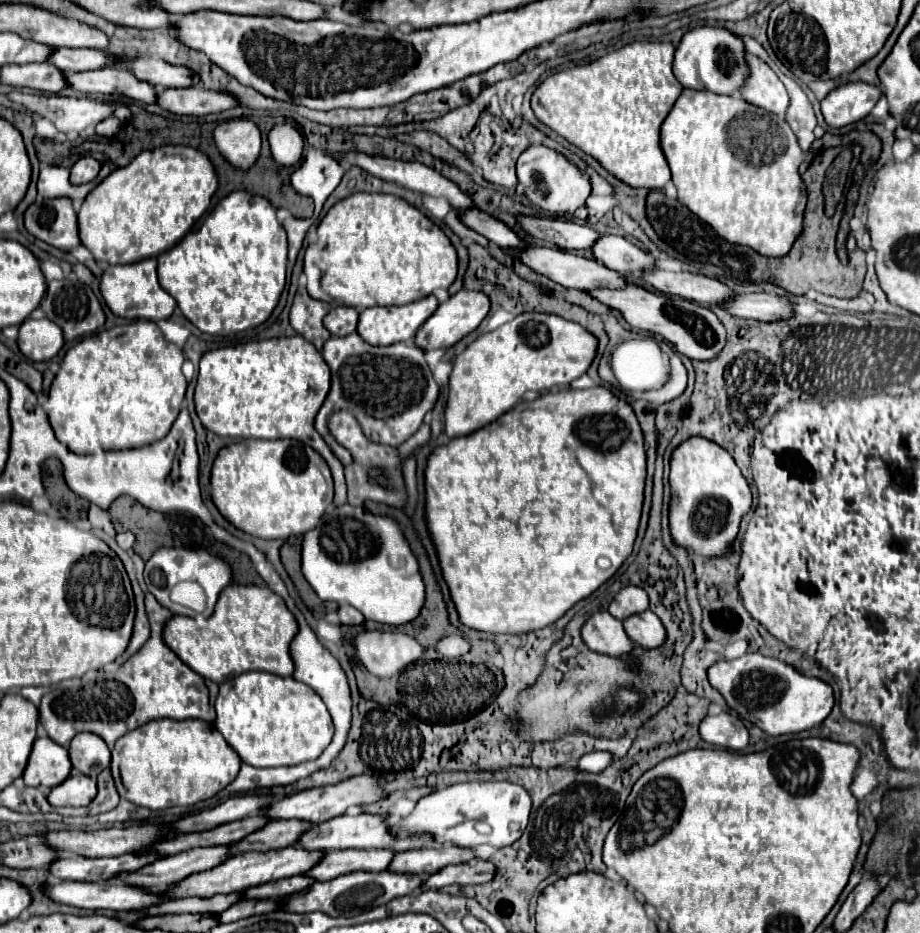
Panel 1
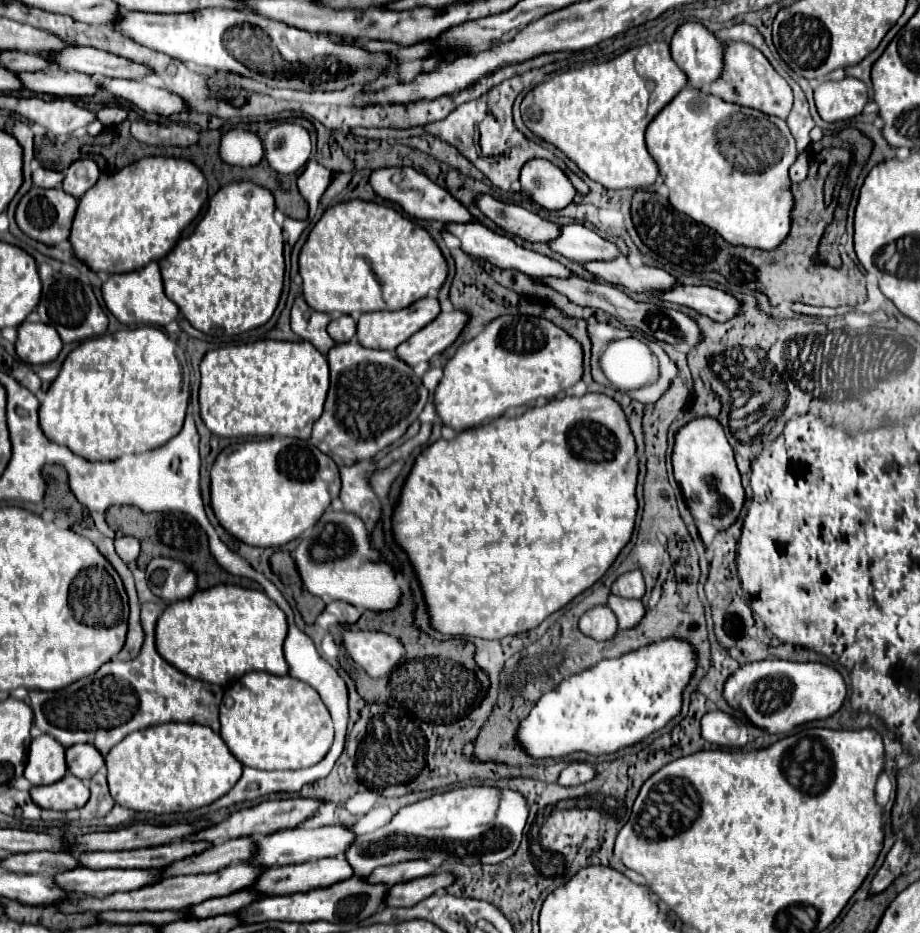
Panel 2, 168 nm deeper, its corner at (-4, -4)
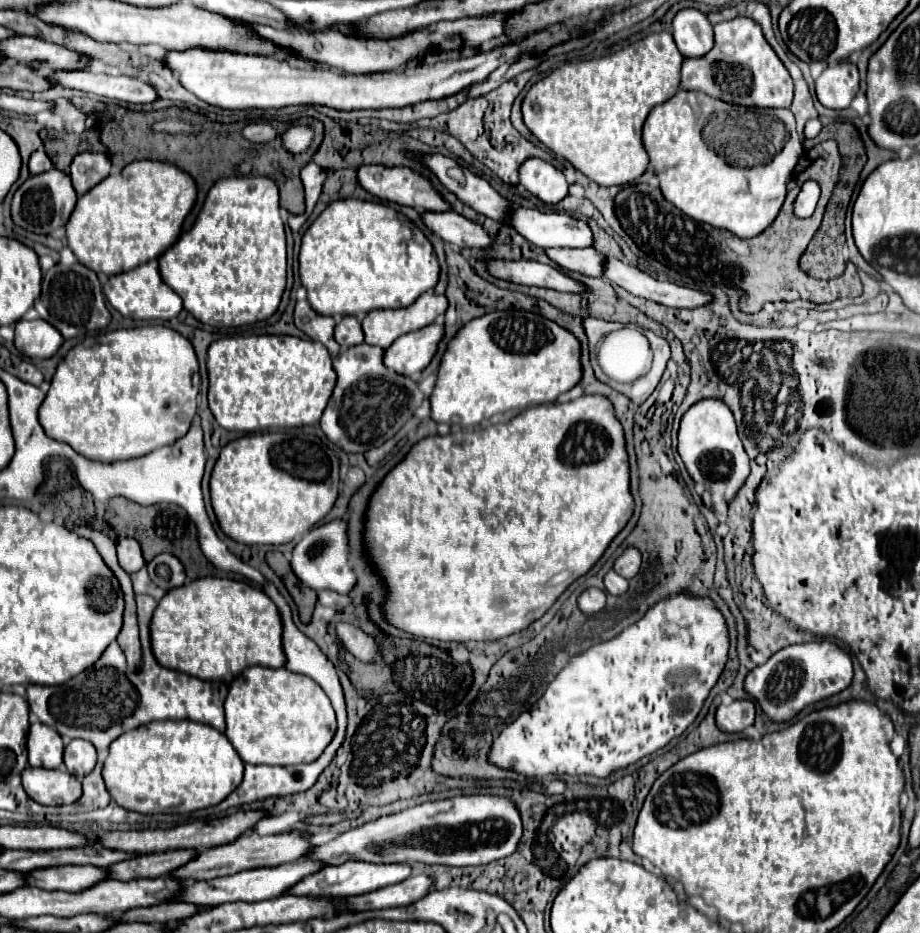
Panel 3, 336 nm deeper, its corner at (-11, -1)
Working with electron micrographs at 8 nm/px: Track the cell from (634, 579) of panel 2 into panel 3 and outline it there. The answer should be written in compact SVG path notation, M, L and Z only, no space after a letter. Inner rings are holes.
M627 548L627 550L617 558L613 570L615 570L619 576L627 578L627 580L635 578L635 576L639 574L639 570L641 570L641 554L639 554L639 550Z

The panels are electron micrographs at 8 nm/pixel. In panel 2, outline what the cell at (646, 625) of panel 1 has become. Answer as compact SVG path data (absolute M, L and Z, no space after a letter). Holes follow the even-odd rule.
M610 593L610 597L608 597L608 607L614 611L614 615L618 619L618 627L622 627L622 629L630 629L630 627L638 625L640 619L644 617L644 605L640 601L622 599L614 593Z

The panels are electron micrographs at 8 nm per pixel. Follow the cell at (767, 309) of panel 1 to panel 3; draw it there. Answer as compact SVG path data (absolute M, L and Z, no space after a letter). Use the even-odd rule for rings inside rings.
M617 258L607 260L605 276L631 292L633 296L671 306L671 308L697 308L707 306L713 300L713 294L693 290L687 286L679 286L675 282L661 282L647 272L641 272L635 266L629 266Z

